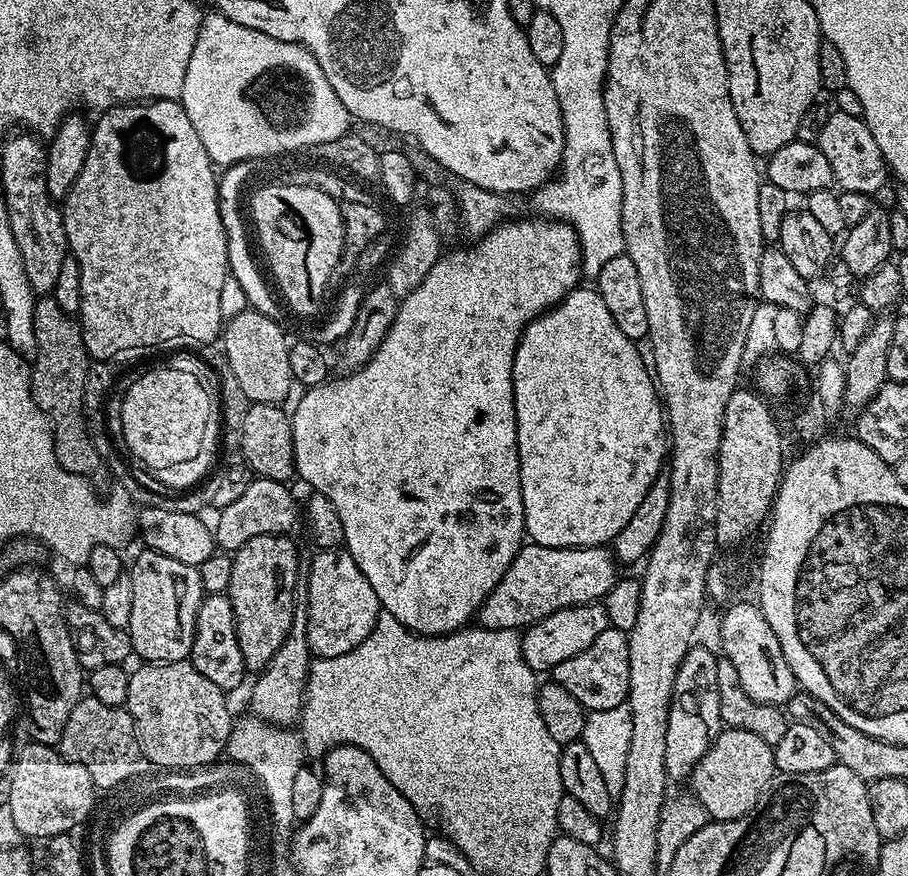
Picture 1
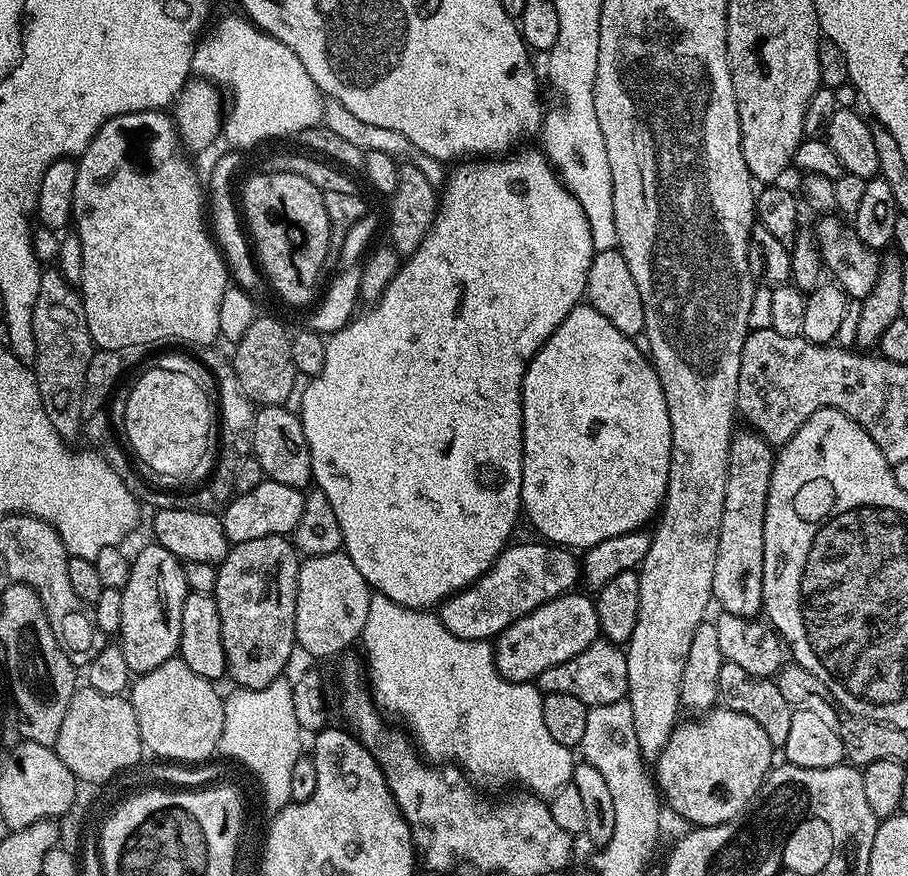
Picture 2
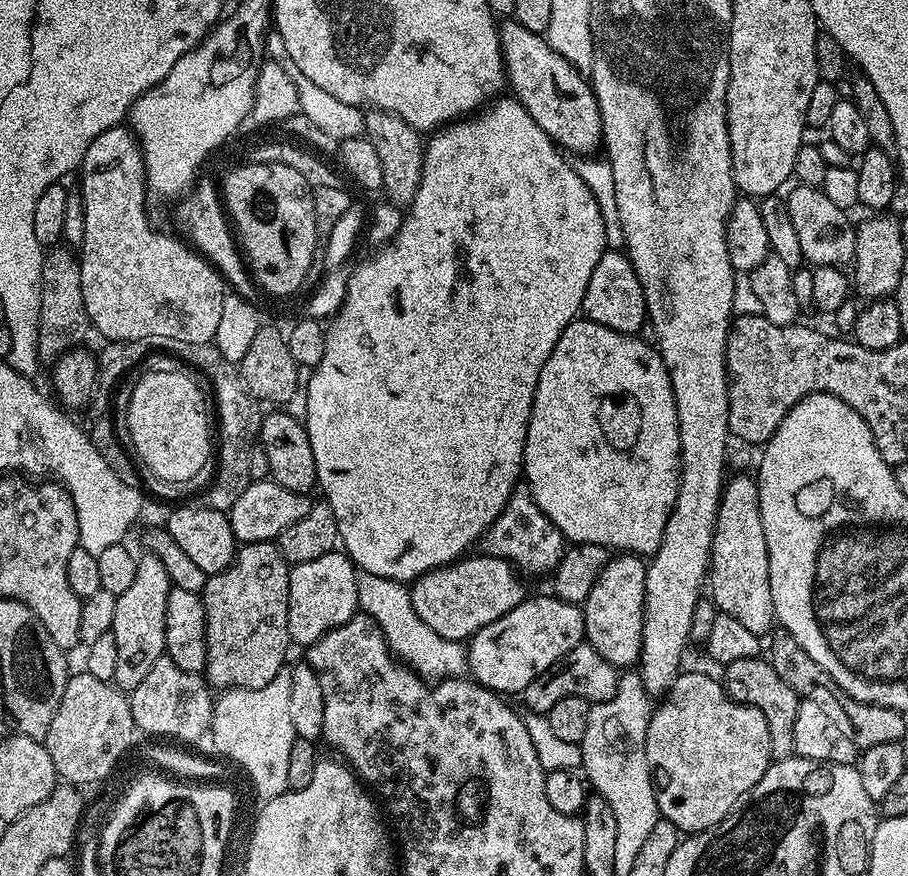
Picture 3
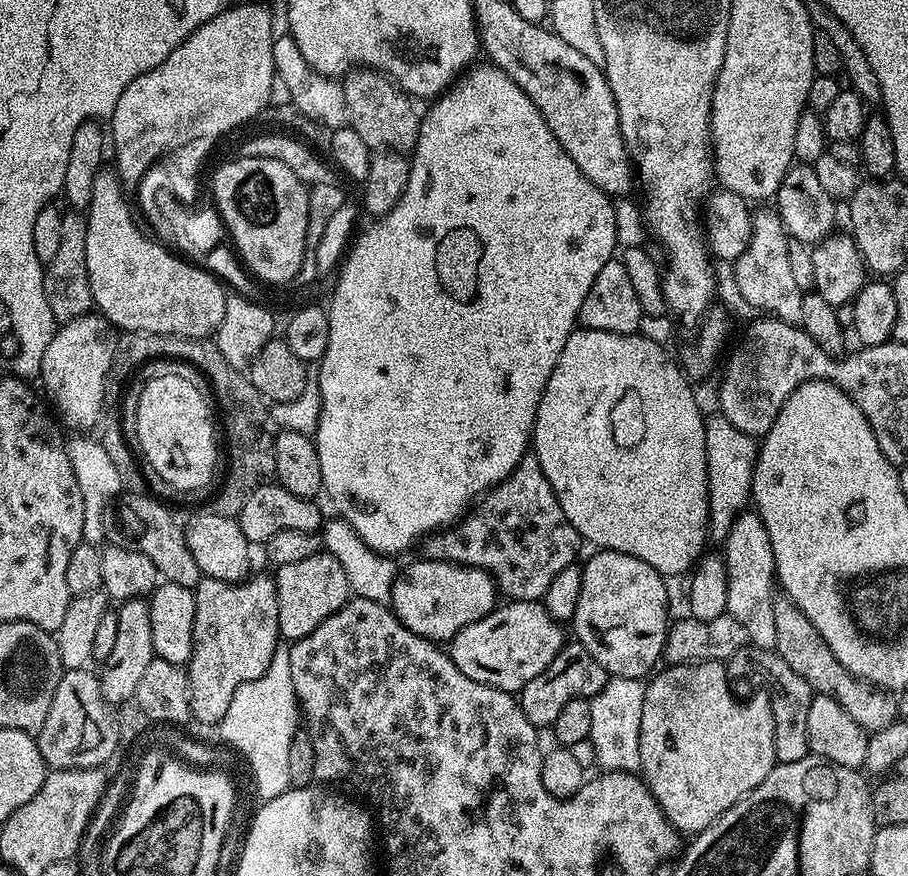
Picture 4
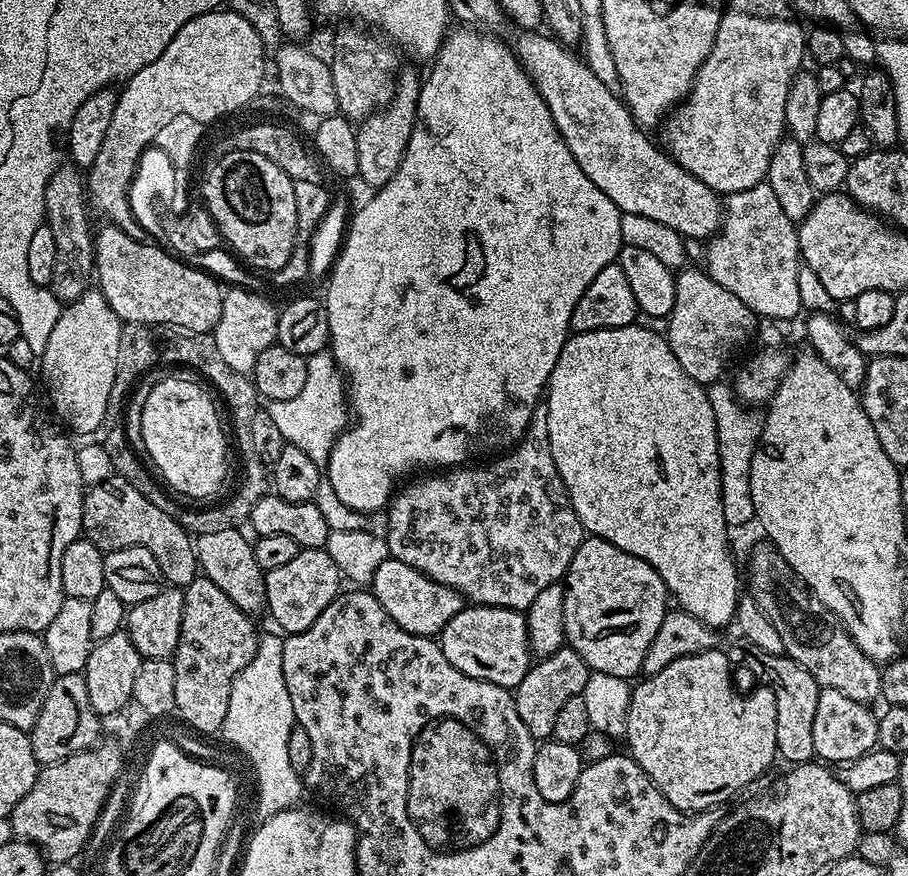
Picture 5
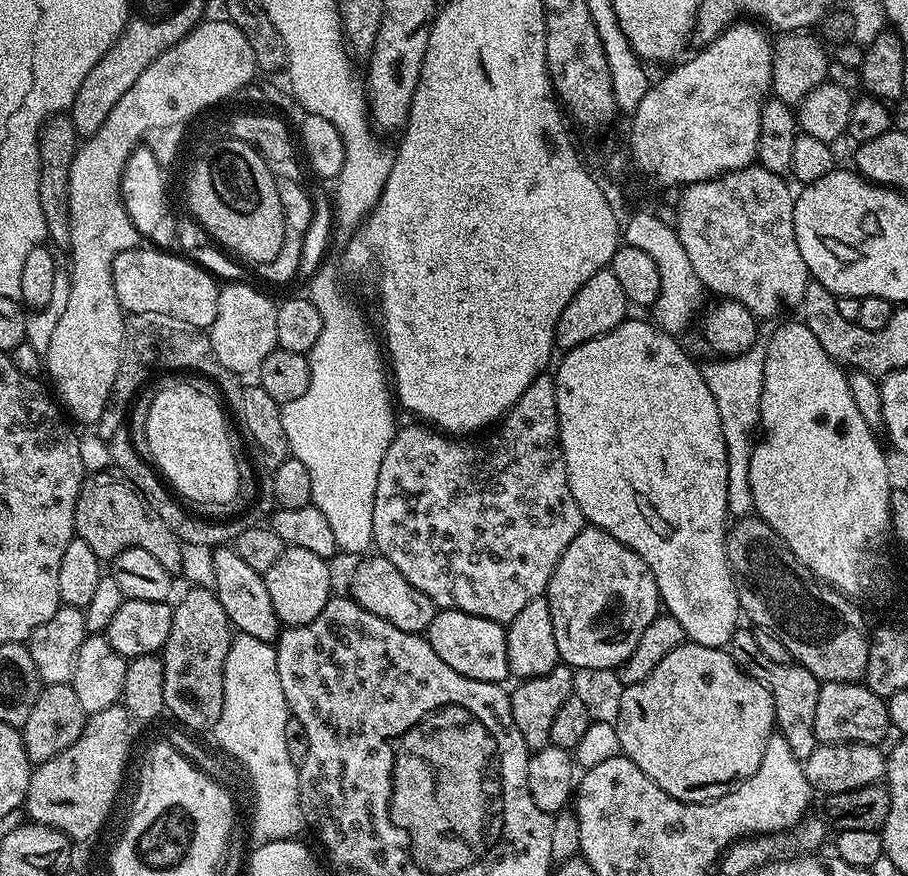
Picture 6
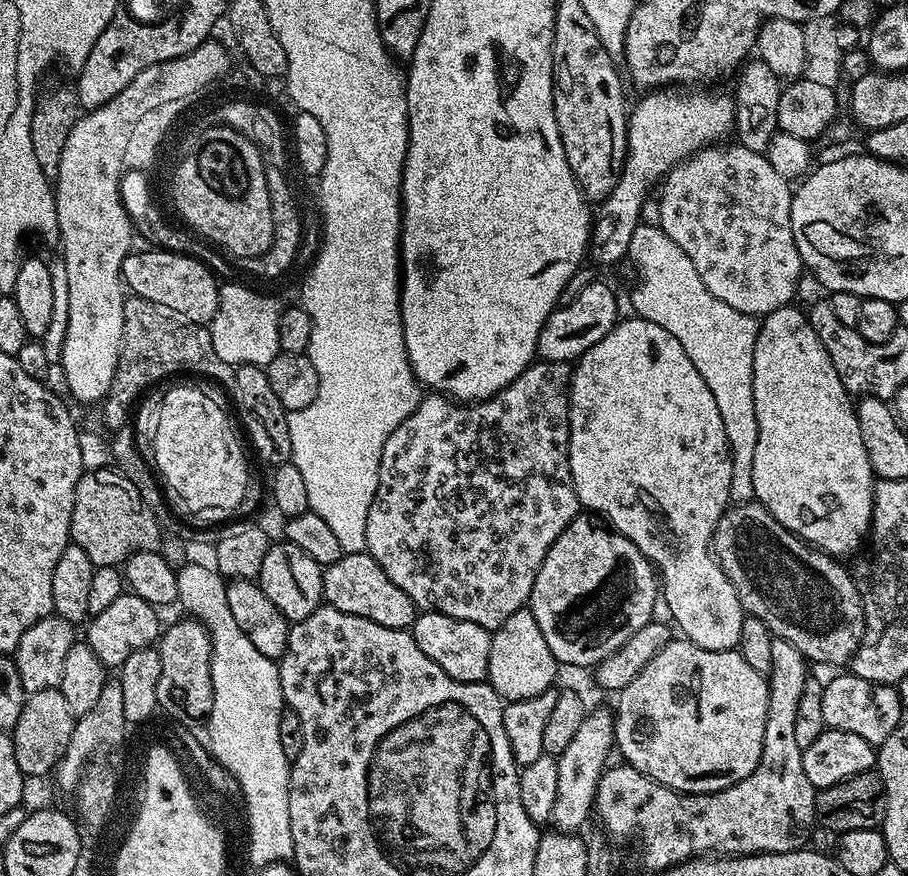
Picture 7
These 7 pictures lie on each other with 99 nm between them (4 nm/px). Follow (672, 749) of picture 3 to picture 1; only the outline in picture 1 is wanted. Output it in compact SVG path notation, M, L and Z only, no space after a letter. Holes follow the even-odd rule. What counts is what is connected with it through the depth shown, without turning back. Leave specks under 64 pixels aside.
M725 727L706 750L706 754L692 767L691 794L713 821L733 820L758 802L776 772L773 745L762 742L750 730Z

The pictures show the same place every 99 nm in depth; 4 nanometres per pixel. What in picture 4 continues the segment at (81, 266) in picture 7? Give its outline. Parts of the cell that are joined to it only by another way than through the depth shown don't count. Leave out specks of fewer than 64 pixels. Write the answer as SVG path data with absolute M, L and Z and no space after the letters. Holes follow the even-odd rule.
M244 4L241 8L225 7L214 18L187 36L180 45L154 70L144 72L118 98L110 117L110 148L116 151L114 171L125 189L136 190L147 171L161 158L167 157L164 148L184 140L184 136L204 136L204 132L230 133L231 128L252 120L269 107L272 99L272 82L276 76L272 43L272 16L260 4ZM79 316L59 325L50 338L50 346L39 353L40 380L48 391L50 404L52 399L51 407L59 423L65 429L77 428L84 432L87 428L95 429L99 425L99 412L103 410L103 392L114 359L117 335L117 329L112 327L105 316Z

